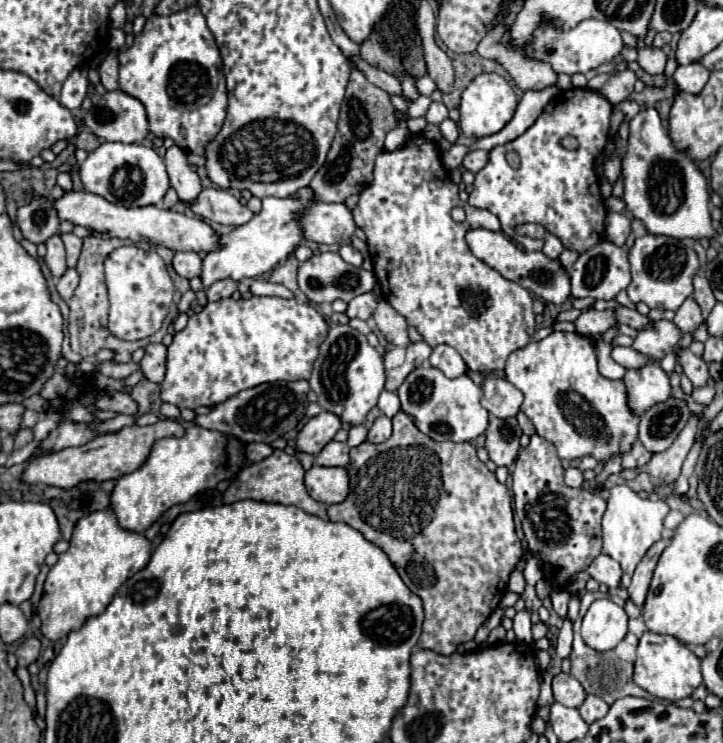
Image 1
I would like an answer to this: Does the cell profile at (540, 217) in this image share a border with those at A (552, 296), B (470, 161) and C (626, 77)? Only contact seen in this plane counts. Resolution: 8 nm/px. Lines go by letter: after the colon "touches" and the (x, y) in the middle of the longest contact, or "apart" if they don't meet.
A: touches (518, 244)
B: touches (486, 162)
C: touches (606, 98)

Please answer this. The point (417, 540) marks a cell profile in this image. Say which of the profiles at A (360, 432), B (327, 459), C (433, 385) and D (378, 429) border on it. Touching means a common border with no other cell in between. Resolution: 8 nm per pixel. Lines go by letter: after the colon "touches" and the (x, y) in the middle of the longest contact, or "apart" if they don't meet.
A: touches (358, 445)
B: touches (349, 457)
C: touches (429, 435)
D: touches (385, 439)

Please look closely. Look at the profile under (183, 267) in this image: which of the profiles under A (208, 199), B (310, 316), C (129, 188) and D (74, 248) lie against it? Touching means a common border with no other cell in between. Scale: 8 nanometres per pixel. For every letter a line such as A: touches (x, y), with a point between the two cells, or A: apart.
A: apart
B: apart
C: apart
D: apart

